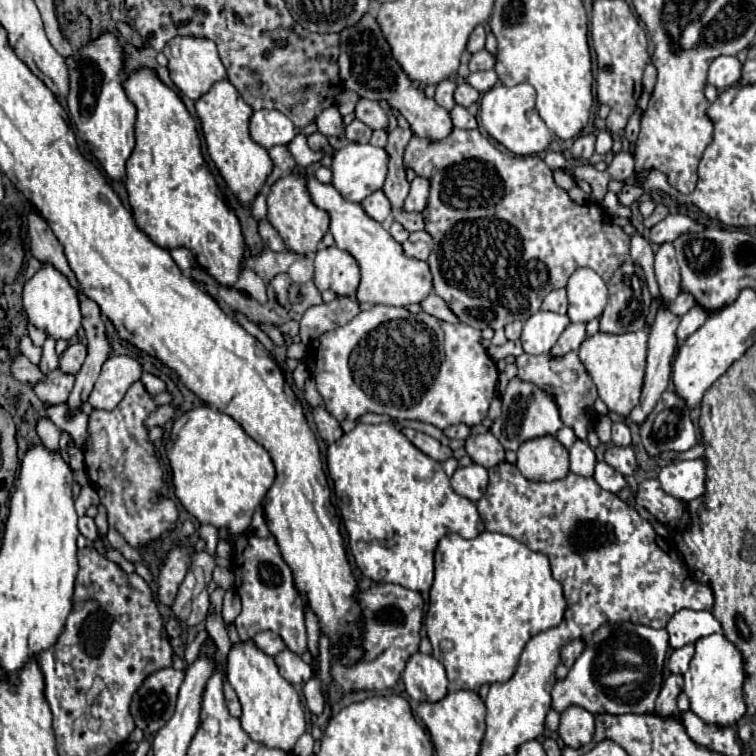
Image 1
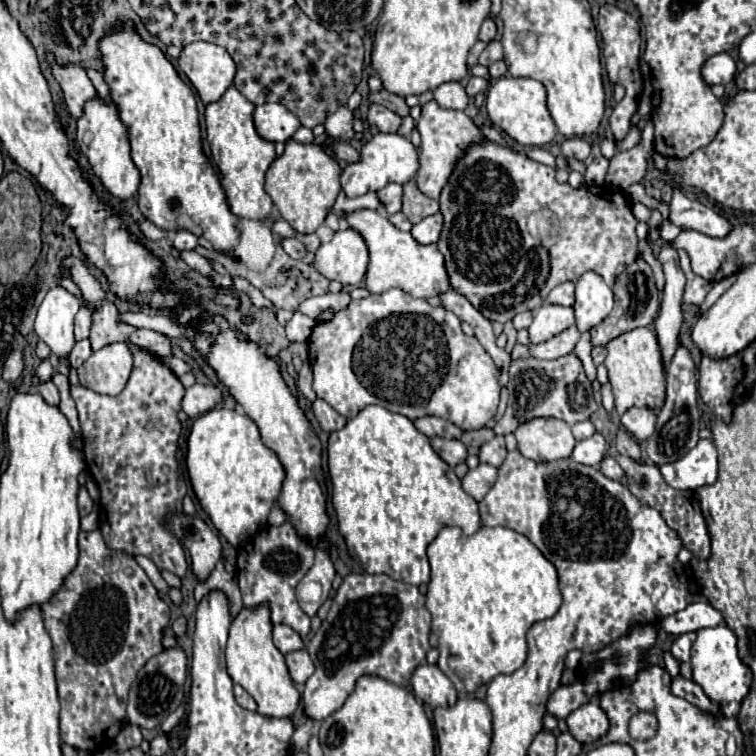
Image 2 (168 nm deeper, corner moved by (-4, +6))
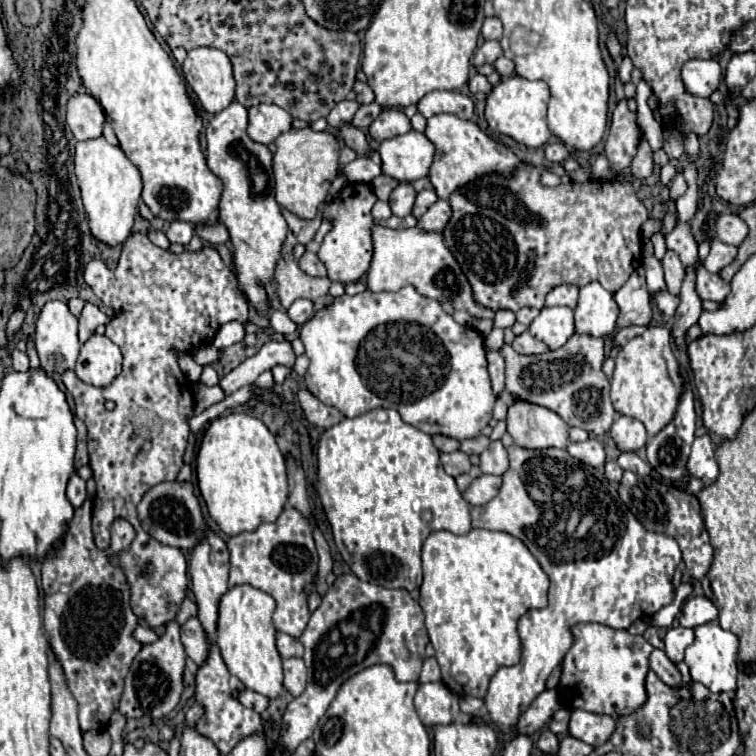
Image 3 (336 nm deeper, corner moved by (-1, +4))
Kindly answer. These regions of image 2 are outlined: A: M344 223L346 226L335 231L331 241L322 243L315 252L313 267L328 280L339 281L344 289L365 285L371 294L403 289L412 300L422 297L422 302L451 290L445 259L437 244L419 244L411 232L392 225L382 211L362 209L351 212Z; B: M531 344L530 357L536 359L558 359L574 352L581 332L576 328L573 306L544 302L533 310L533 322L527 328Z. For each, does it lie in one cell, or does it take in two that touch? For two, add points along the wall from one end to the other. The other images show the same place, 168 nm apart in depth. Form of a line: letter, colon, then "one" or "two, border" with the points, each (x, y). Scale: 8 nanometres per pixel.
A: two, border (346, 226), (353, 228), (367, 246), (368, 263), (364, 284)
B: two, border (575, 324), (571, 324), (542, 342), (531, 344)

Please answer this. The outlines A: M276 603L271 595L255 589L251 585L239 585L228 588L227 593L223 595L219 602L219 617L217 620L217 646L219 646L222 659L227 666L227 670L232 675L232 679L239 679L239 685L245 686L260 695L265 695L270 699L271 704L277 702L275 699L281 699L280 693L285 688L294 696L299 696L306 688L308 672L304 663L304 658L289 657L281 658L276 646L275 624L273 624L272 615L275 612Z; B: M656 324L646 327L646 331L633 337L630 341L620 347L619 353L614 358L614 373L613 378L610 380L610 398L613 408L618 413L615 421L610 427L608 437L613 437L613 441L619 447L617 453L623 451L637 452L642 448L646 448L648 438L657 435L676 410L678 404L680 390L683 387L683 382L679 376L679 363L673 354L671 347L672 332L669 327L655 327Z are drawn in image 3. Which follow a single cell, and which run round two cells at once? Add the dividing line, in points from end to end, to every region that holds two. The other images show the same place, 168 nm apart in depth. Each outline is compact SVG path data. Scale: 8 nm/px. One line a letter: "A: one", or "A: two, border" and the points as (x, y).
A: two, border (282, 658), (282, 684), (284, 687)
B: two, border (618, 414), (625, 414), (629, 418), (637, 419), (643, 425), (648, 437)

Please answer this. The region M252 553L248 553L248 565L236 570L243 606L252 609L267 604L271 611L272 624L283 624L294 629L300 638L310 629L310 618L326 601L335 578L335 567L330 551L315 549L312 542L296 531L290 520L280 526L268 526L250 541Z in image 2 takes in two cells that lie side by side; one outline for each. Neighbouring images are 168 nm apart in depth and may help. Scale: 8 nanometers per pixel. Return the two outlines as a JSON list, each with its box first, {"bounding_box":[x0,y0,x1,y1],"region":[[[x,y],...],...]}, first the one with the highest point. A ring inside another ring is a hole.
[{"bounding_box":[236,520,316,638],"region":[[[286,520],[280,526],[268,526],[259,534],[256,534],[253,540],[250,541],[249,547],[251,545],[252,553],[248,553],[248,565],[244,569],[242,569],[242,566],[239,566],[236,570],[243,606],[252,609],[267,604],[271,611],[272,624],[288,625],[300,635],[300,638],[306,637],[311,631],[311,617],[302,611],[300,604],[298,604],[295,590],[298,582],[306,576],[308,570],[314,565],[316,549],[312,546],[312,542],[299,535],[292,522]]]},{"bounding_box":[296,548,335,617],"region":[[[317,548],[315,550],[315,561],[306,576],[298,582],[296,596],[298,604],[306,615],[313,617],[317,614],[318,608],[326,601],[332,589],[332,582],[335,578],[335,567],[330,551]]]}]

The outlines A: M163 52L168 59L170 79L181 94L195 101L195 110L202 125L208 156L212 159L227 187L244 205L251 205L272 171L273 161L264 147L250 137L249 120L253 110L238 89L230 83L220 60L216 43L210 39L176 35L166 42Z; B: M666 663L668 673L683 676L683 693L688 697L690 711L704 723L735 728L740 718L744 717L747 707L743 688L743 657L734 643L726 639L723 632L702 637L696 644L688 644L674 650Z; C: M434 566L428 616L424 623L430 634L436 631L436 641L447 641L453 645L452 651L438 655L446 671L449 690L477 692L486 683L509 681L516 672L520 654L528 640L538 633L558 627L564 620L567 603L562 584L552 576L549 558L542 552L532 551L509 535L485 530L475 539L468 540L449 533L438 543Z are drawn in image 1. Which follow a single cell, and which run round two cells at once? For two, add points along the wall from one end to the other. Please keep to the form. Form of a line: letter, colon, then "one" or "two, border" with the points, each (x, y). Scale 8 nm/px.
A: two, border (226, 78), (216, 81), (195, 101)
B: two, border (695, 644), (694, 654), (689, 661), (687, 671), (682, 675)
C: one

